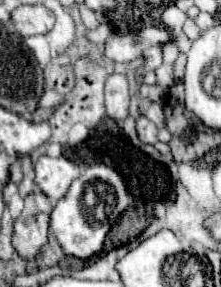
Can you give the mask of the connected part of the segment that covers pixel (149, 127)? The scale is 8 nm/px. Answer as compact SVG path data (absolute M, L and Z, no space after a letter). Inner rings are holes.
M145 116L137 118L137 134L139 134L139 140L145 142L145 144L155 144L157 142L157 126Z

